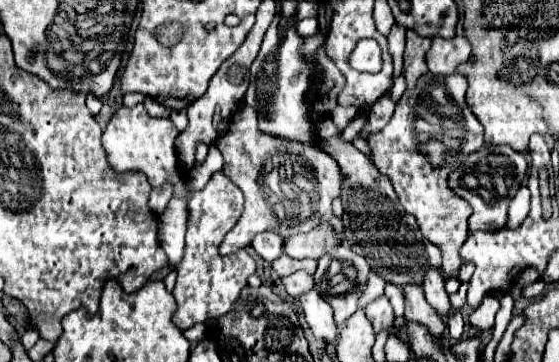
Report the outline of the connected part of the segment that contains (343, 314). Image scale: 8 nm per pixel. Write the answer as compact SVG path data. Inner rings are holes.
M357 289L345 293L345 295L325 295L325 299L329 301L329 305L333 307L335 311L335 321L337 325L343 323L345 319L349 319L355 311L357 311L357 299L359 299L359 293Z

